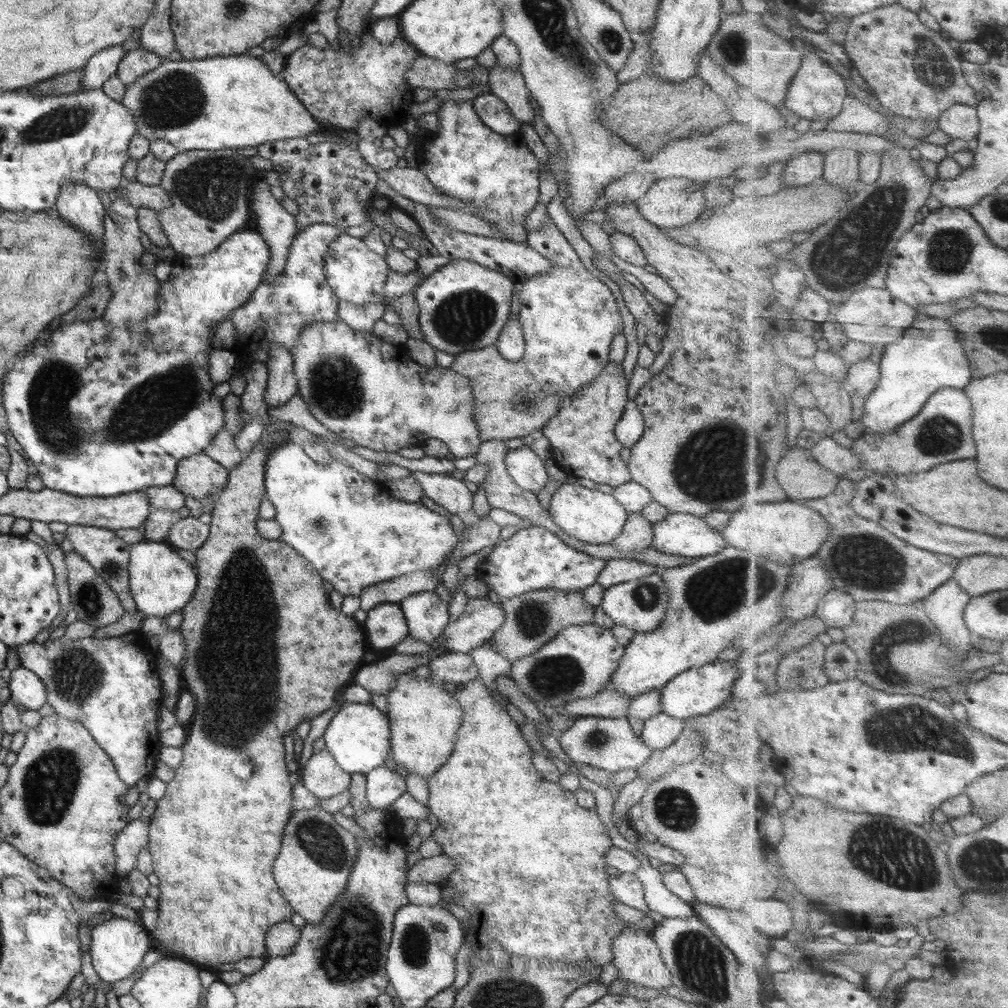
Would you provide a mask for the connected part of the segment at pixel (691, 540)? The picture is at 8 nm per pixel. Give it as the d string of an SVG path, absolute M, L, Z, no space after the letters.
M668 513L664 520L653 523L653 532L651 547L674 556L704 558L727 547L720 531L708 526L703 517L688 513Z

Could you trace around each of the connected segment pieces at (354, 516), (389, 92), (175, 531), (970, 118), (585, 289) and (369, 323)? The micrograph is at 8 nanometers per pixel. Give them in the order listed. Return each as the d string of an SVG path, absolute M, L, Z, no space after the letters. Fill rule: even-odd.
M286 442L286 444L280 444L276 448L272 448L268 452L268 458L266 458L266 464L264 464L265 471L265 498L268 499L276 509L276 516L274 520L280 524L282 528L281 541L293 547L293 549L302 555L316 570L319 575L332 584L332 586L340 592L342 595L359 596L364 588L378 584L379 582L389 581L398 576L407 575L414 572L420 572L434 567L440 566L447 556L450 556L454 552L454 548L458 544L459 537L454 531L454 528L448 518L436 513L421 502L404 502L394 498L388 490L381 484L374 482L374 480L360 474L356 469L340 463L340 461L332 461L326 465L318 464L314 459L310 458L304 449L292 442Z
M370 30L360 34L360 47L351 46L351 52L346 52L342 46L335 50L331 44L320 49L312 44L303 45L285 57L285 63L280 76L288 83L290 90L300 99L316 122L328 130L355 131L359 121L365 116L373 118L382 126L408 125L410 105L414 100L414 88L406 82L404 73L414 59L420 57L419 52L402 36L392 40L392 44L380 44Z
M196 517L181 518L168 529L165 542L172 547L182 550L190 550L196 554L198 548L210 536L210 524L208 519Z
M958 104L944 112L940 117L941 130L952 139L963 139L974 145L980 138L982 122L978 107Z
M550 216L542 229L527 234L525 244L548 258L551 270L517 284L520 298L518 316L525 341L523 359L526 368L541 388L544 388L545 392L560 396L560 407L570 406L572 396L580 388L584 388L584 384L592 384L592 380L596 380L596 376L600 376L600 372L606 368L612 342L617 334L623 332L624 322L612 290L586 270L570 242L558 230Z
M338 300L338 318L359 332L373 332L374 324L382 319L387 309L384 303L366 306L356 306L352 303Z

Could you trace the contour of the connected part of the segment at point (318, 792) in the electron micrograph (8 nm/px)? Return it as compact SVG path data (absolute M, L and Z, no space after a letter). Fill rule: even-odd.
M326 750L314 753L300 774L302 784L320 800L336 796L349 787L352 780Z

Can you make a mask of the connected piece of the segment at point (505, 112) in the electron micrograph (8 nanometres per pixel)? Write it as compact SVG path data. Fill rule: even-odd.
M492 92L480 94L473 98L474 111L482 119L482 122L498 134L513 136L521 127L521 121L516 119L504 100Z

